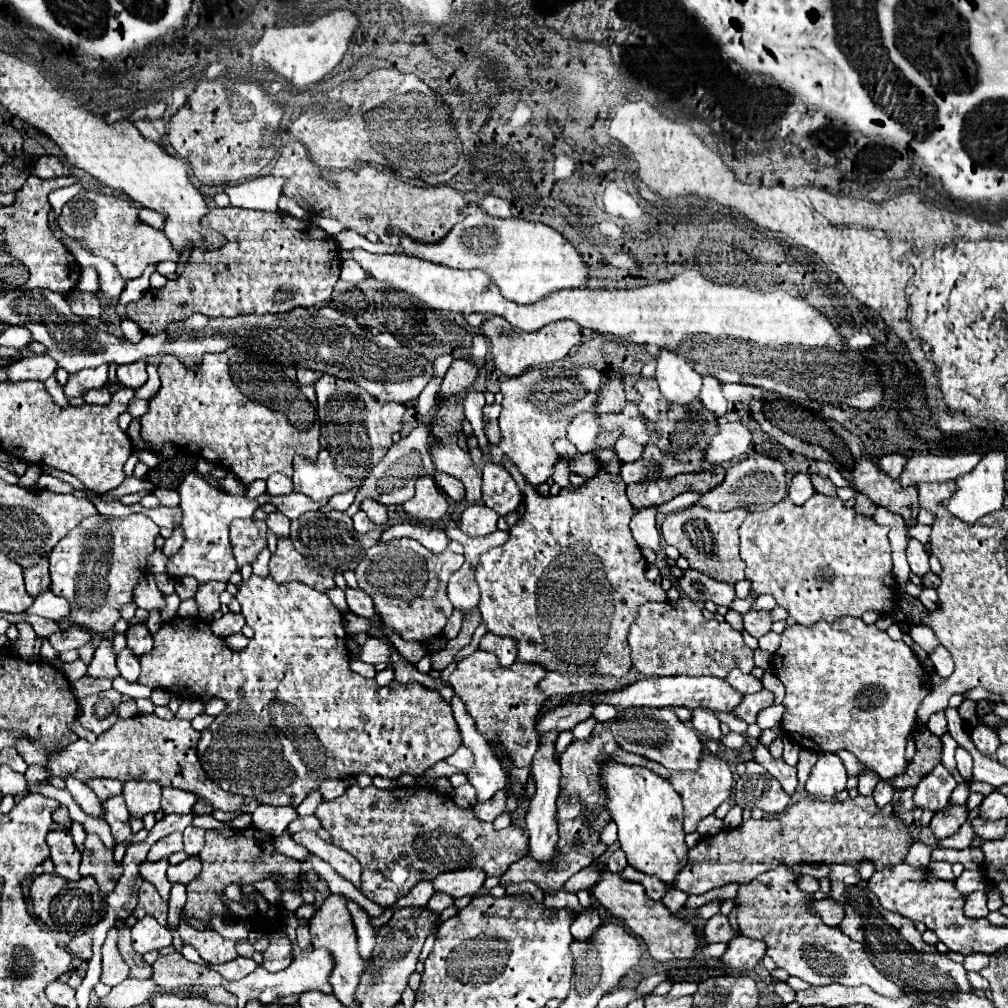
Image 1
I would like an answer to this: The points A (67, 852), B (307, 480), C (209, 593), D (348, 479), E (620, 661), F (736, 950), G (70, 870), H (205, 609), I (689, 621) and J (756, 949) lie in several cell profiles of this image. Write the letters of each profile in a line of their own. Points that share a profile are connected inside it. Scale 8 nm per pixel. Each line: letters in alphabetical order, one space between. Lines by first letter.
A G
B D
C H
E
F J
I

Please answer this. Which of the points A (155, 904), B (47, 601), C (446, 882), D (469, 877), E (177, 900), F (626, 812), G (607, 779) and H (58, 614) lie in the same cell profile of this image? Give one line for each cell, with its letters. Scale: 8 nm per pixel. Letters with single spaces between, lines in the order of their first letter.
A
B H
C D
E
F G

